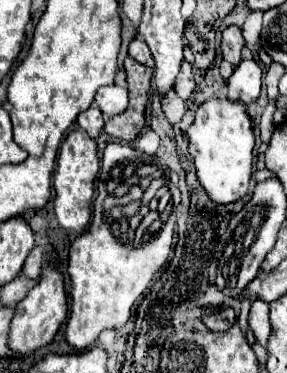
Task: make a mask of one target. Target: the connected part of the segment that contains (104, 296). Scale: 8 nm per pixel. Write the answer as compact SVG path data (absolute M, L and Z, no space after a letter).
M110 142L104 150L102 172L98 178L98 194L92 206L94 216L90 228L72 242L68 258L72 304L66 324L66 340L76 348L90 348L102 330L124 326L132 314L134 302L138 300L138 296L142 296L154 274L168 260L174 236L174 216L170 216L160 232L156 232L148 242L140 246L124 242L112 232L116 218L122 218L120 206L126 204L124 196L134 184L140 182L140 168L144 168L146 164L154 164L154 158L130 144Z

